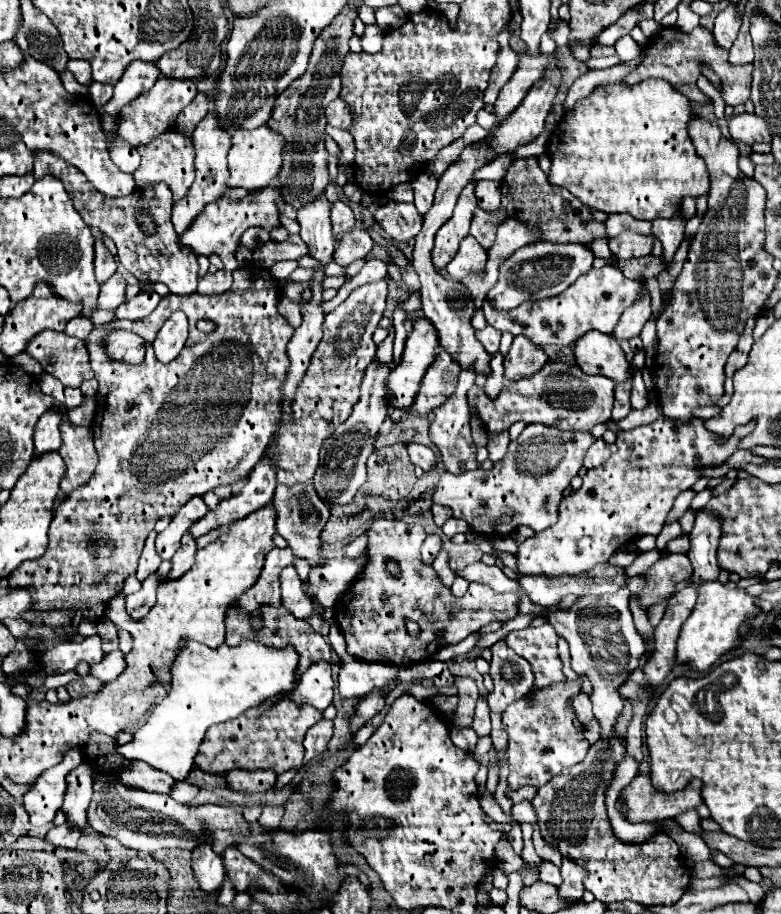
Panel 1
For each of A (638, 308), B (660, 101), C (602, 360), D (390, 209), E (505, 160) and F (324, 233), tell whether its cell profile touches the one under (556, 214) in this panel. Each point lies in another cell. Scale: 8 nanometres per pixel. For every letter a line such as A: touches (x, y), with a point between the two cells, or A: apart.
A: apart
B: touches (568, 191)
C: apart
D: apart
E: touches (506, 171)
F: apart

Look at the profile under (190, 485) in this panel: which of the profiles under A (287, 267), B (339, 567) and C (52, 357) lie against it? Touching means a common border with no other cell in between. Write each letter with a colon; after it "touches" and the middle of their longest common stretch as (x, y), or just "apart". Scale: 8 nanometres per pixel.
A: touches (272, 276)
B: apart
C: touches (89, 358)

